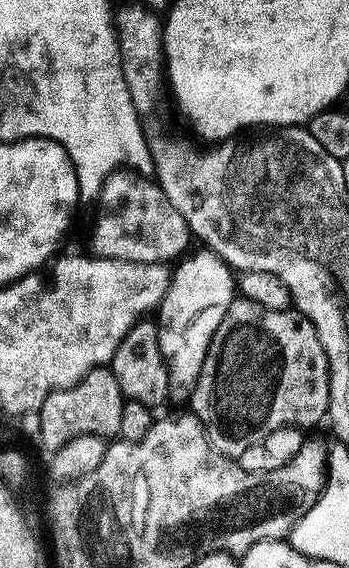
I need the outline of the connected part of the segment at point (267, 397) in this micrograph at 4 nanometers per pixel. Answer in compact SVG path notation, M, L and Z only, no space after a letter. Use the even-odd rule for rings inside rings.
M237 296L234 297L233 303L227 308L227 312L223 316L223 320L219 324L219 328L207 348L207 356L203 360L203 368L199 372L197 383L191 391L191 397L193 397L191 412L203 424L205 435L209 438L209 443L211 443L214 450L219 454L225 455L226 458L237 460L240 459L243 452L247 452L247 448L251 448L255 444L267 440L267 436L271 436L271 432L275 432L279 428L287 428L288 426L306 428L305 426L317 426L321 421L326 421L329 412L329 382L327 352L319 340L319 332L315 328L315 324L307 315L302 314L296 308L287 310L263 308L251 300Z

